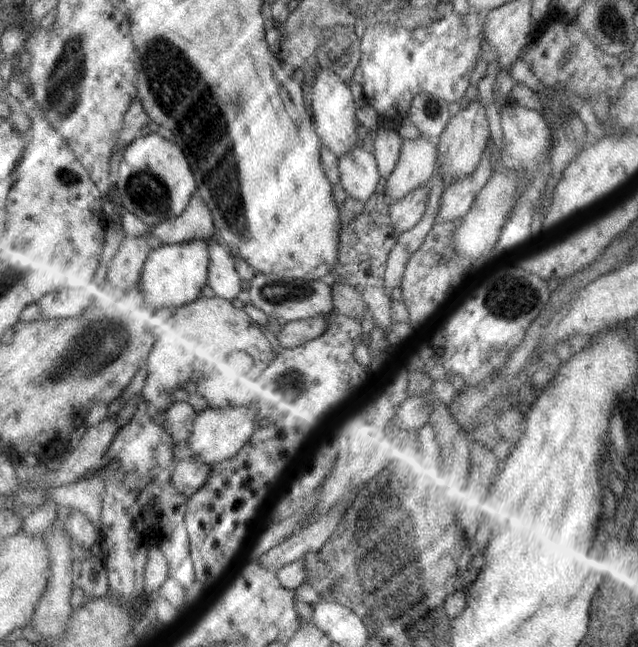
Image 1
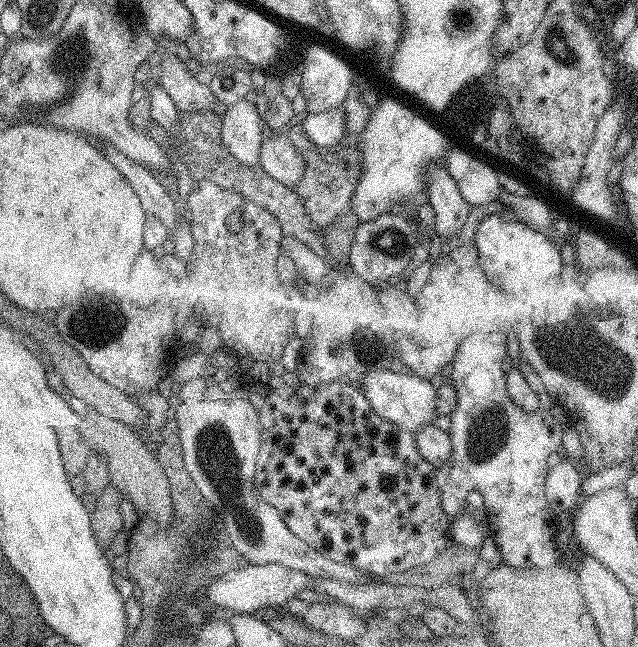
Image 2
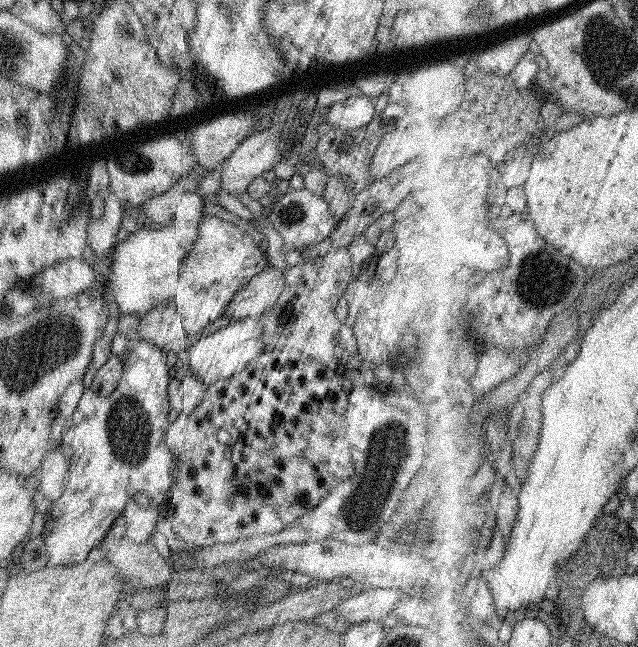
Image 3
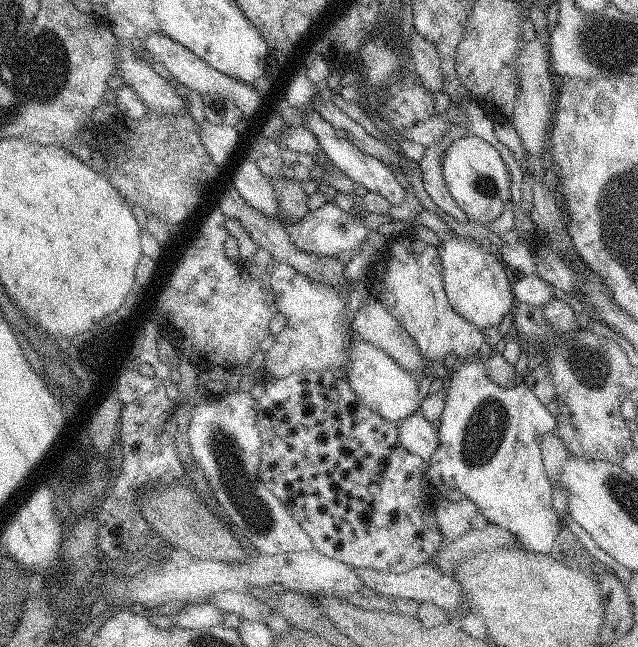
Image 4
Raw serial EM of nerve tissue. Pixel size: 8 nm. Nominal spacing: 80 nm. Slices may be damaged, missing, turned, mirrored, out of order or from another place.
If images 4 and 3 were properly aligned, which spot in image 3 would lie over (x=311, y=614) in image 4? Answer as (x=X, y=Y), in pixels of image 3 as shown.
(x=303, y=600)

